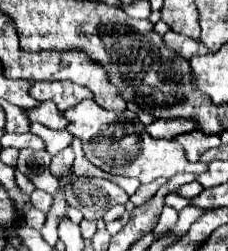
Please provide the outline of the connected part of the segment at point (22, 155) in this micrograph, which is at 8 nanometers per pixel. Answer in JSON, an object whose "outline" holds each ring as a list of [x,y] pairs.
{"outline":[[[21,149],[19,151],[19,161],[17,169],[27,175],[35,187],[49,191],[53,197],[59,193],[59,179],[55,179],[49,171],[51,155],[47,151],[31,151],[31,149]]]}

